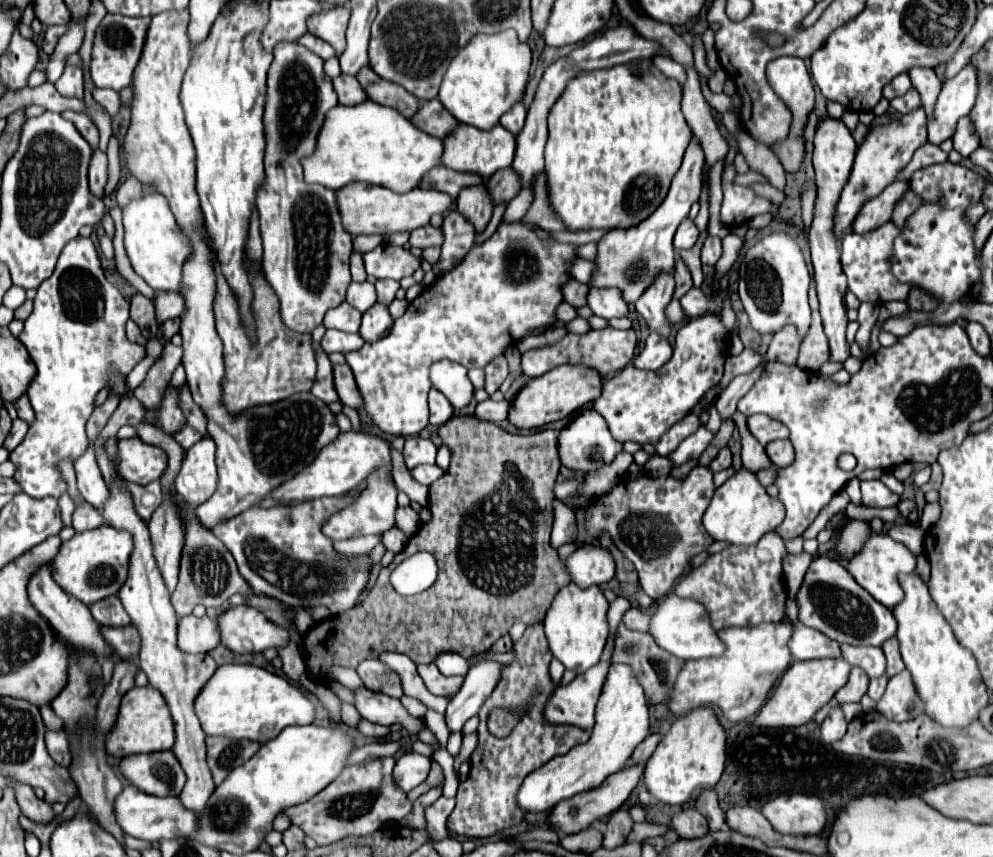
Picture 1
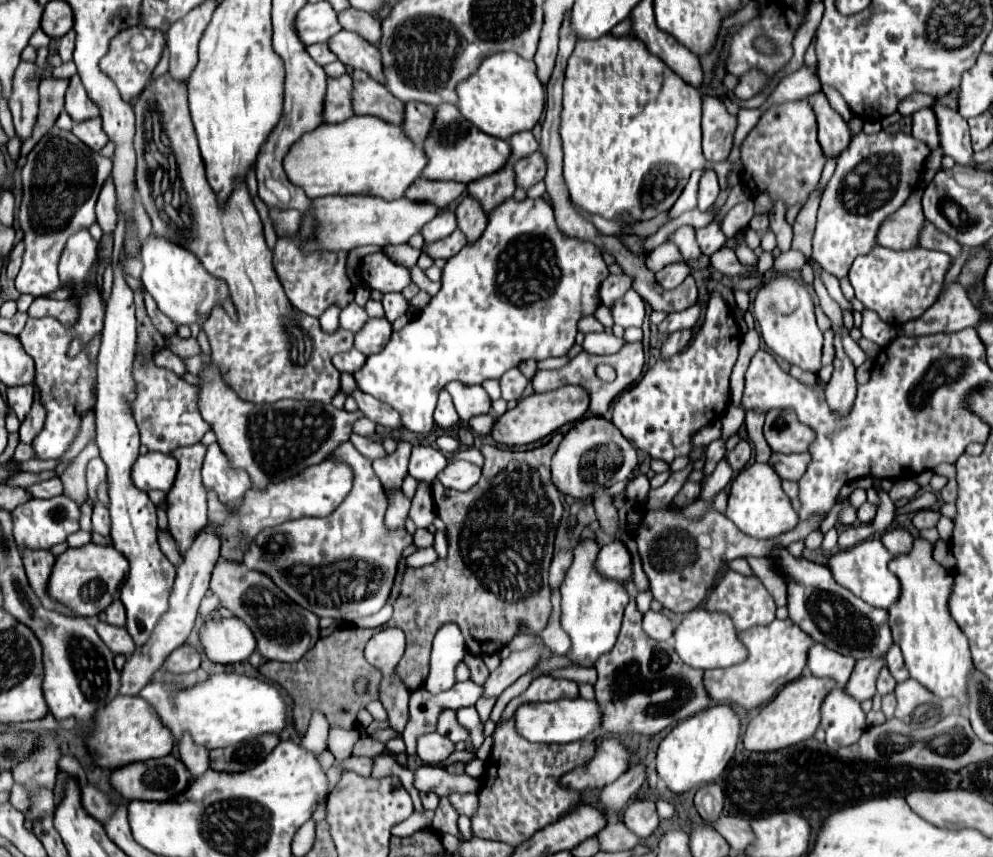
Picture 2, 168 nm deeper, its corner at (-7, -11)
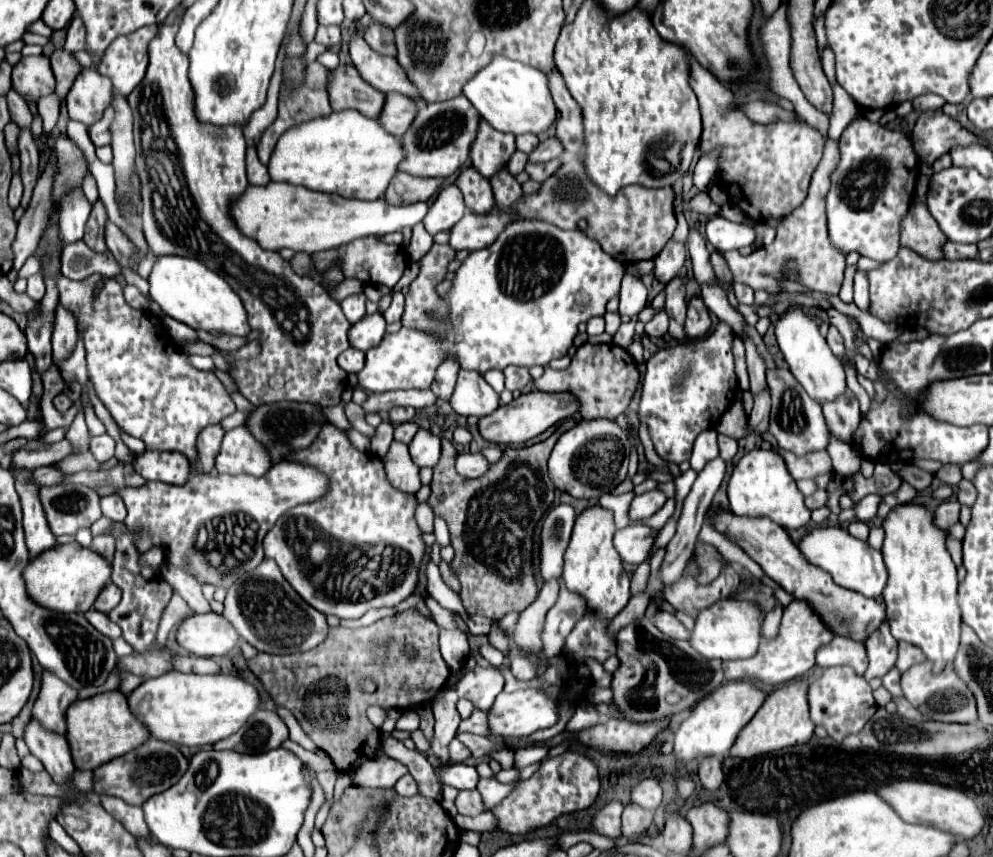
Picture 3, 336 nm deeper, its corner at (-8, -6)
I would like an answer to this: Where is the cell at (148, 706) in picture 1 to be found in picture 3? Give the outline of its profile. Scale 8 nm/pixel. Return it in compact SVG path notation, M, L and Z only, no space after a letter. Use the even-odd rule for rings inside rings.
M106 691L84 701L74 701L68 709L68 735L72 757L78 769L96 769L120 755L126 755L150 739L148 727L136 719L122 691Z

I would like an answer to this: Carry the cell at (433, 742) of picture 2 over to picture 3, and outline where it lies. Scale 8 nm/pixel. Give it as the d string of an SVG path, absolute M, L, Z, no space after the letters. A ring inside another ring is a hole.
M452 739L452 743L448 745L448 755L450 755L452 763L460 763L470 757L470 751L458 739Z

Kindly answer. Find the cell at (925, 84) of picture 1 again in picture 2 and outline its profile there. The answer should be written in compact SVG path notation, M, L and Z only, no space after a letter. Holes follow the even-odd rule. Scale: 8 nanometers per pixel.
M939 102L933 104L933 110L935 110L937 120L939 120L939 136L941 136L941 150L943 150L943 154L951 156L961 166L973 166L973 168L977 168L977 164L973 162L973 148L971 148L967 120L963 120L963 116L959 116L957 112L949 110L947 106L943 106Z

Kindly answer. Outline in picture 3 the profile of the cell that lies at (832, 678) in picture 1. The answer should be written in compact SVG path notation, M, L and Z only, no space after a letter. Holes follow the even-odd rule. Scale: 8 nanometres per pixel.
M796 679L796 681L784 683L782 687L774 689L766 697L758 713L752 717L752 721L740 731L736 743L732 745L730 755L748 759L754 755L806 743L814 733L814 723L808 715L808 687L810 687L810 679Z

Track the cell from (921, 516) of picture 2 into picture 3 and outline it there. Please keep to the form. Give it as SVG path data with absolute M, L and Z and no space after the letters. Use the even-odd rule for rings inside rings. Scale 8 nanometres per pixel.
M956 499L940 503L938 509L934 511L934 525L938 529L948 529L952 523L958 521L958 511L960 511L960 503Z

